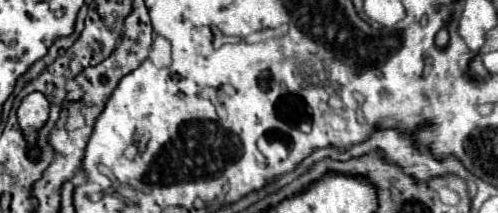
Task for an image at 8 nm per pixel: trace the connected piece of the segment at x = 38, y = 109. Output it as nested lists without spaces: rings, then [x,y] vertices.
[[[30,93],[28,97],[22,99],[22,105],[18,107],[18,125],[26,137],[26,143],[30,147],[30,155],[38,155],[38,131],[40,127],[46,125],[50,115],[50,103],[42,93]]]

